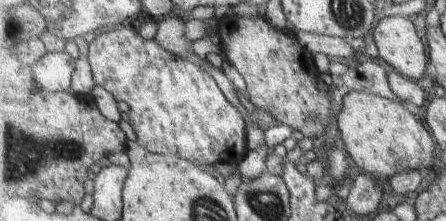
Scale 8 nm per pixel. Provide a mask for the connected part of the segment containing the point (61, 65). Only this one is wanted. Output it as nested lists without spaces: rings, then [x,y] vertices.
[[[47,51],[45,55],[32,66],[37,87],[42,87],[50,91],[69,90],[73,86],[73,78],[75,76],[75,70],[77,69],[76,64],[78,64],[78,58],[72,58],[70,52]]]

